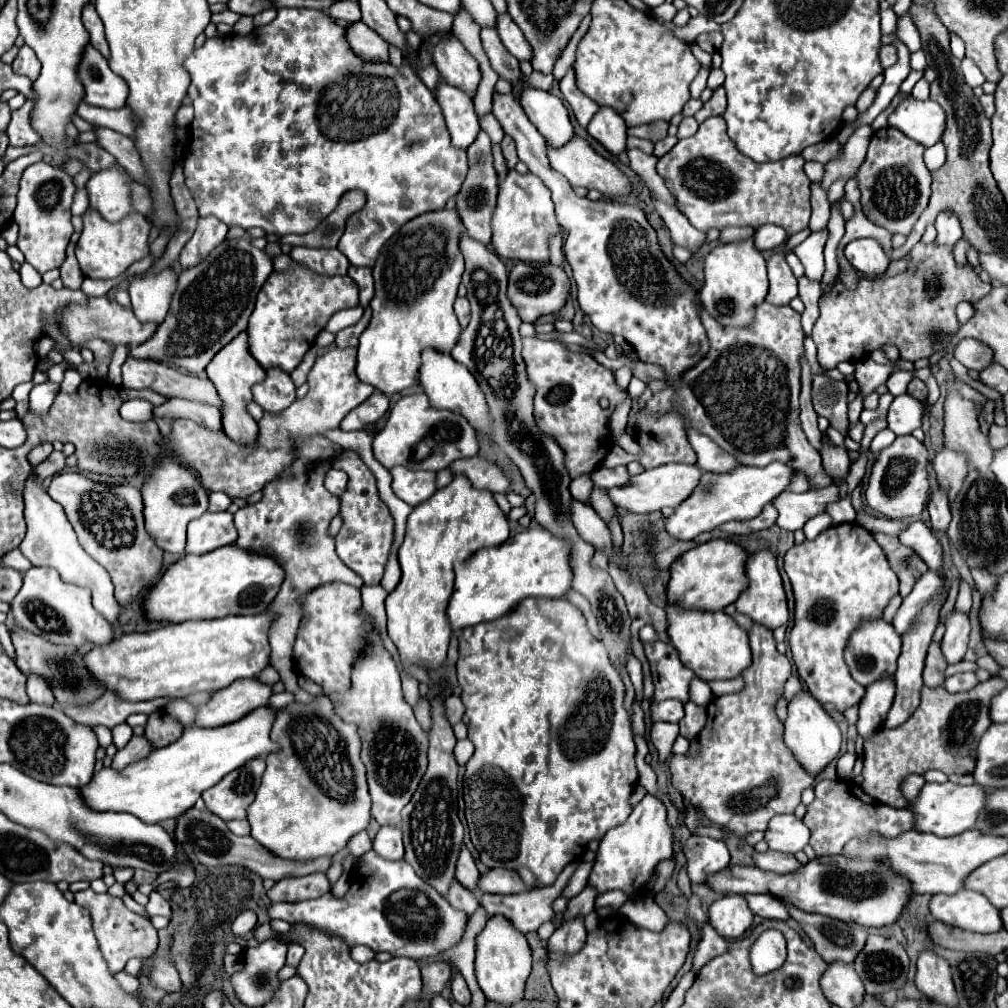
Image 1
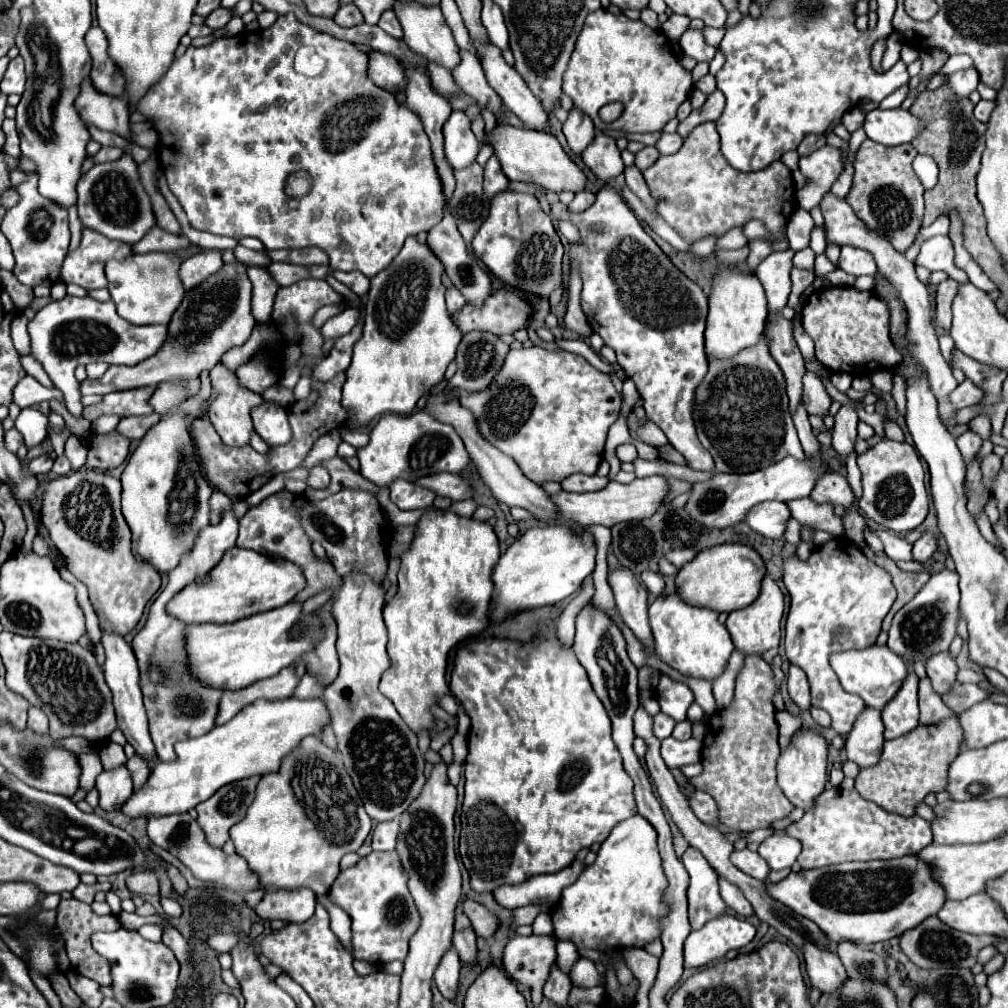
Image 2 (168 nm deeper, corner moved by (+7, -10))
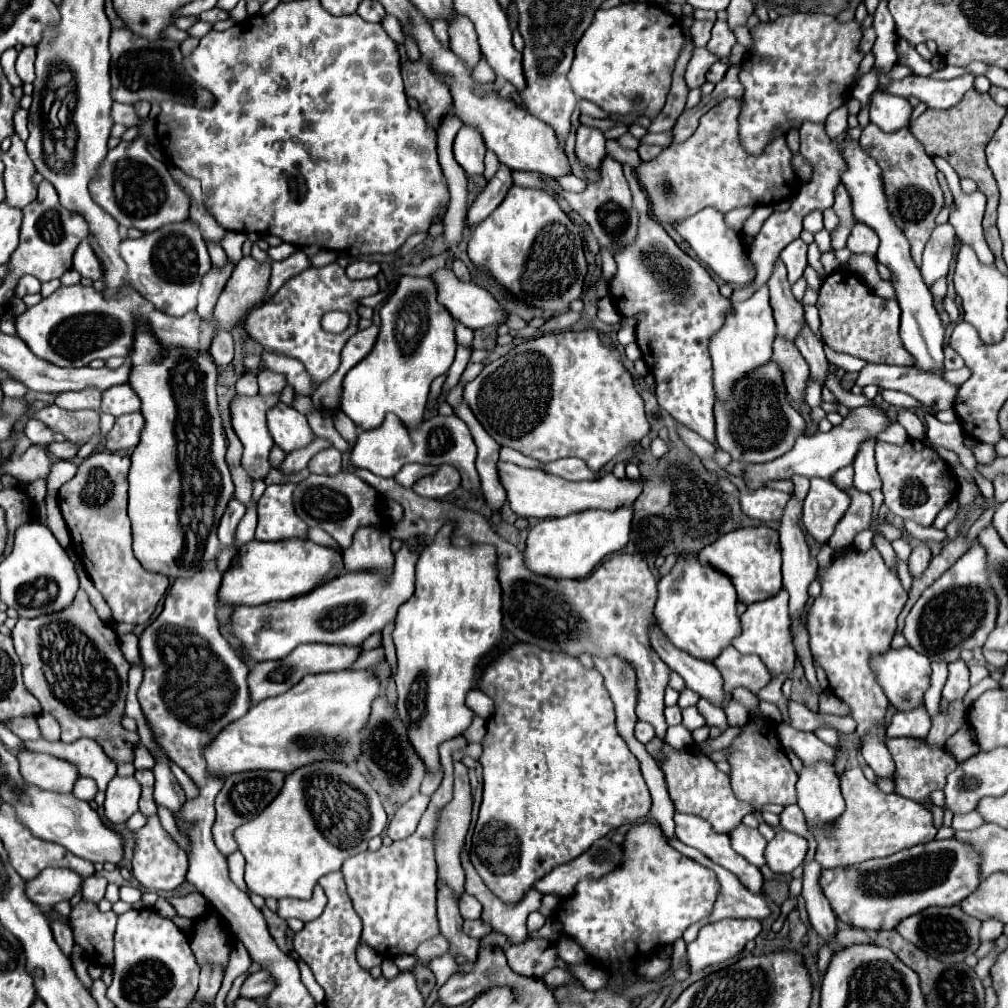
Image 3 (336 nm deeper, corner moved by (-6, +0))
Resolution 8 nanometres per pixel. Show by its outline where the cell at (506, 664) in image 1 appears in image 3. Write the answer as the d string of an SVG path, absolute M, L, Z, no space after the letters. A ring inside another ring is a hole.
M513 643L483 669L477 689L495 701L495 713L487 719L487 733L481 741L483 801L473 831L471 863L493 895L505 903L517 903L555 865L573 861L609 831L647 817L651 797L639 761L615 729L613 701L601 673L595 667L587 669L579 657Z

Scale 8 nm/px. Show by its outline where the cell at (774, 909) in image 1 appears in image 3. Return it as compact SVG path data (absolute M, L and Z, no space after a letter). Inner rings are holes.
M685 813L675 815L675 825L677 825L675 831L677 831L679 841L683 841L689 847L699 849L709 859L713 859L717 865L737 875L739 881L747 885L747 889L751 889L751 893L761 893L763 889L761 871L755 865L747 863L745 857L739 857L739 853L731 849L729 835L715 833L711 825L703 821L701 817L685 815Z

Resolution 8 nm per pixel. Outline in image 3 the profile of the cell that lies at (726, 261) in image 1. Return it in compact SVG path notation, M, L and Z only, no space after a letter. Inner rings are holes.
M767 285L759 287L749 299L733 303L731 313L727 313L725 325L711 337L711 359L713 359L713 371L715 371L715 397L727 399L731 395L731 389L739 377L753 371L755 367L767 363L771 359L771 345L775 341L775 321L773 321L773 309L769 305L769 293Z

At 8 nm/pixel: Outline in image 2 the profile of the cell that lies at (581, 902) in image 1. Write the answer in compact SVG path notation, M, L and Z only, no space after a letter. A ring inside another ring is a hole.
M512 937L504 947L502 967L510 979L532 989L532 1003L542 1001L542 987L556 961L556 941L552 937Z

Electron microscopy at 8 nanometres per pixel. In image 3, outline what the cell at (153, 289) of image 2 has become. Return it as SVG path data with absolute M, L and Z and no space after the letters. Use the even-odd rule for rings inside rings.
M191 221L163 225L141 239L125 239L121 243L121 257L127 263L127 283L137 289L155 309L181 317L195 309L201 277L211 269L211 259L205 241Z

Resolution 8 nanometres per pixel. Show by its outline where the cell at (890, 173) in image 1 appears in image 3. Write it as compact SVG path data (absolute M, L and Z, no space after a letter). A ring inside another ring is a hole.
M869 123L859 139L863 151L875 157L883 171L883 189L887 197L887 207L893 221L901 227L911 245L911 255L915 265L921 265L923 247L935 229L935 217L943 207L943 193L937 183L937 169L931 157L925 153L923 145L913 137L909 129L899 129L895 133L885 133L877 125Z

